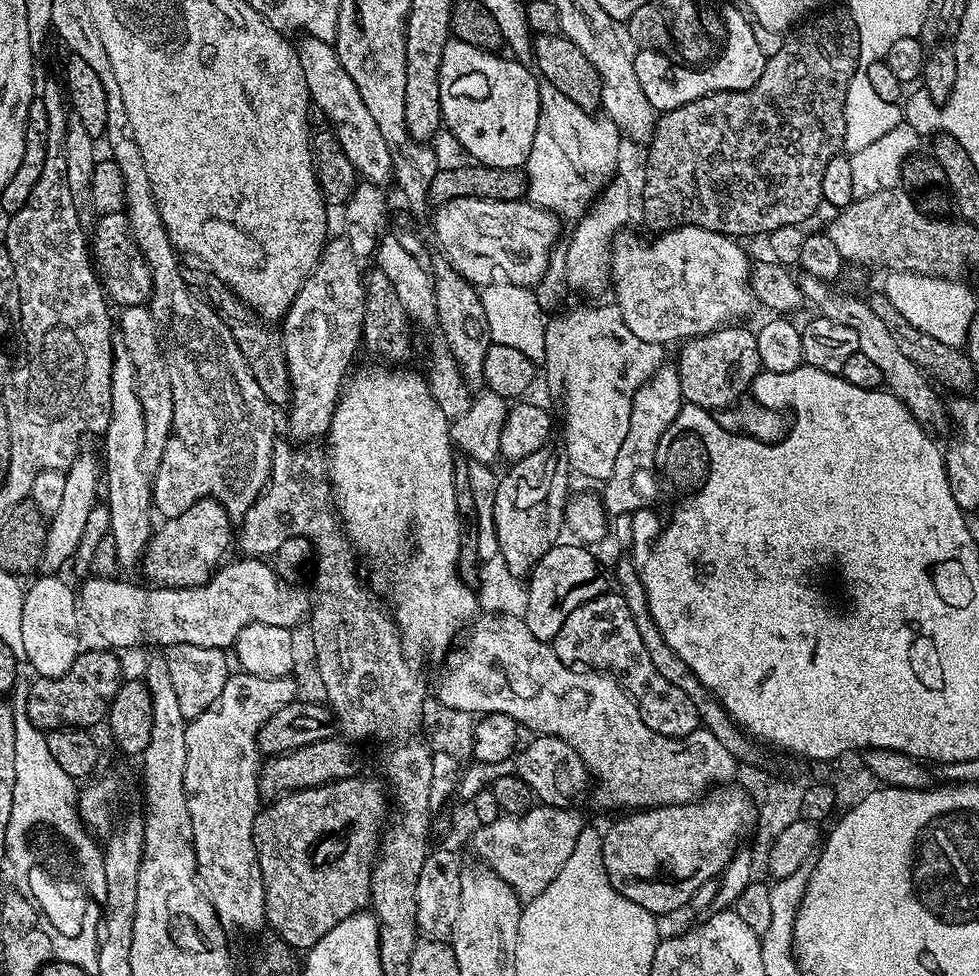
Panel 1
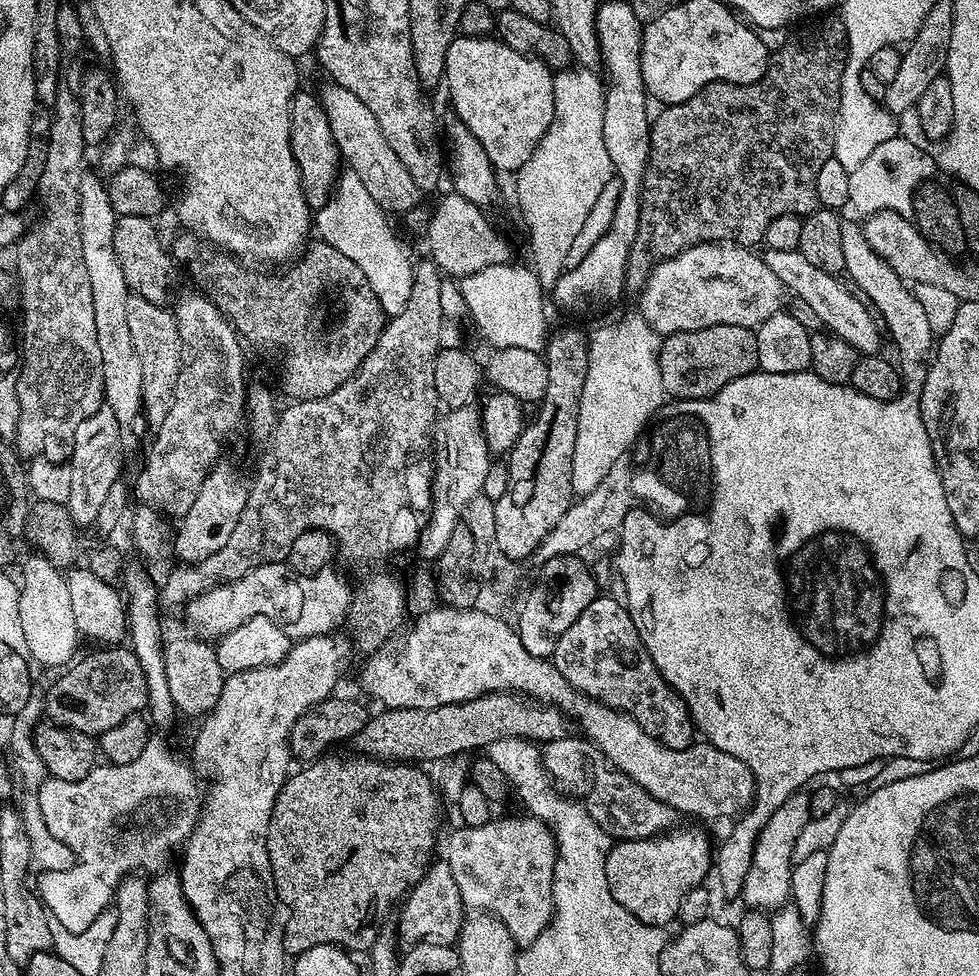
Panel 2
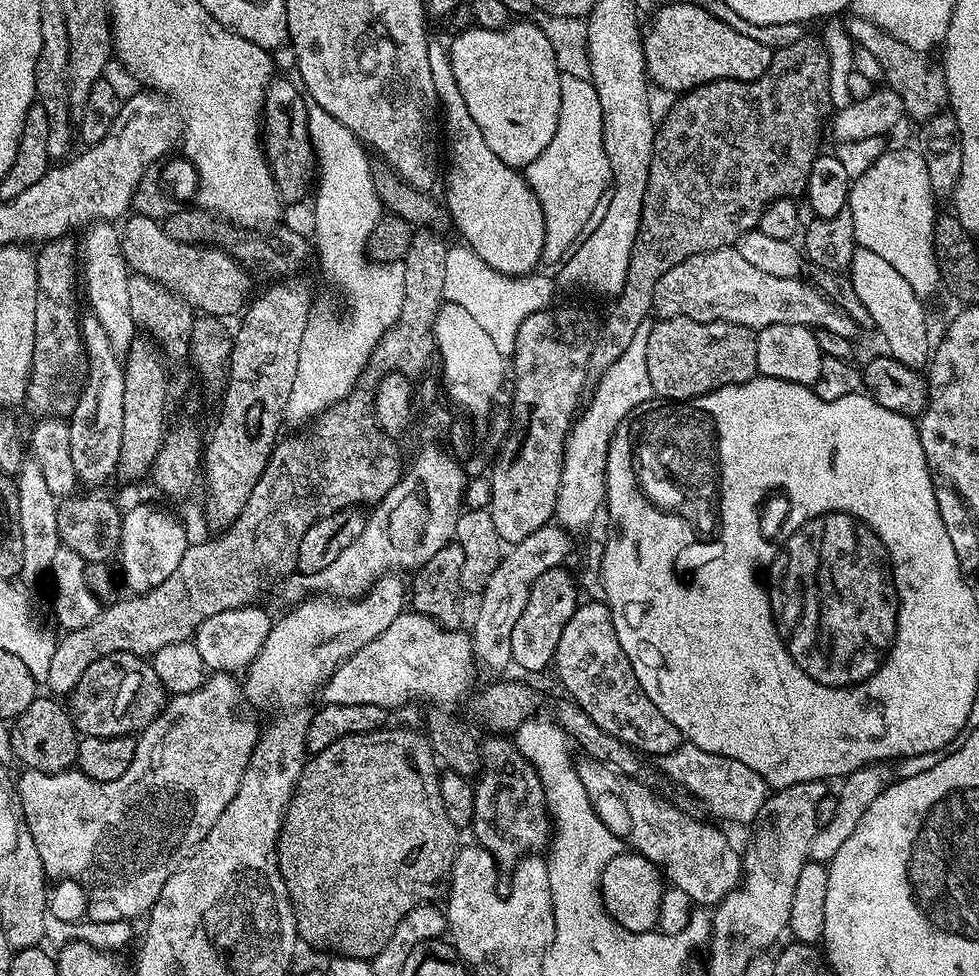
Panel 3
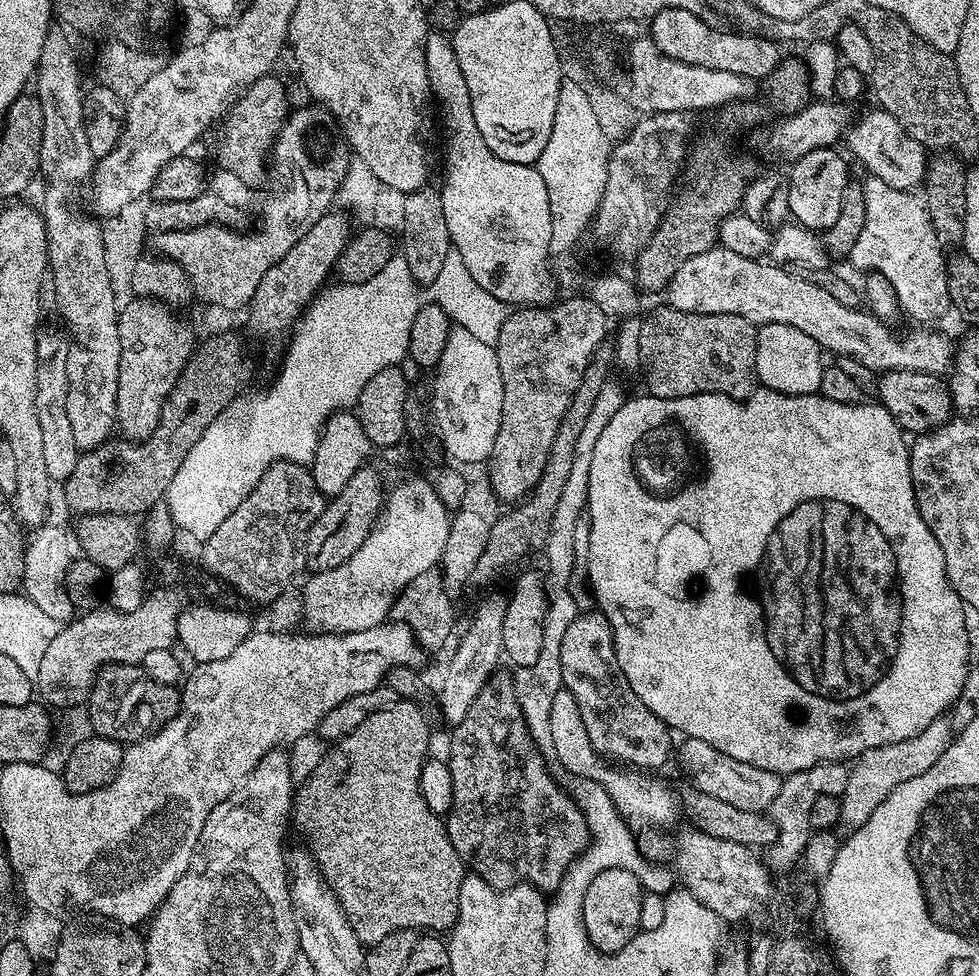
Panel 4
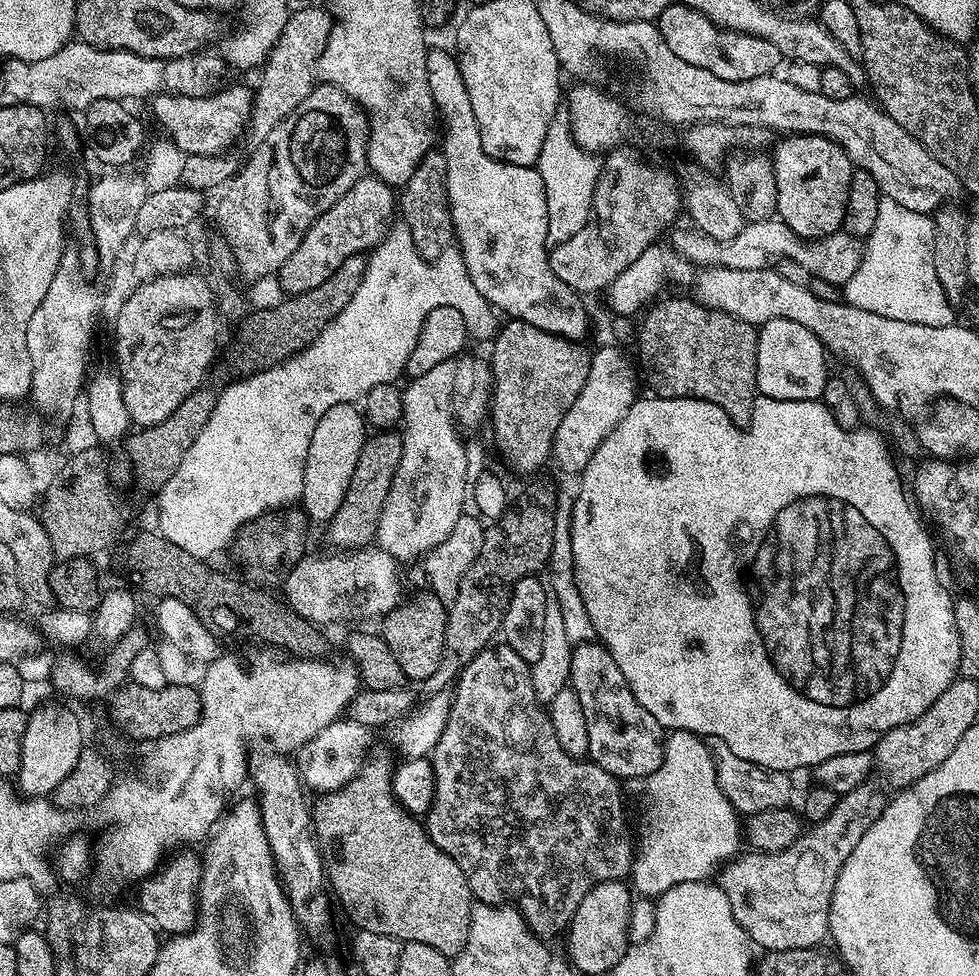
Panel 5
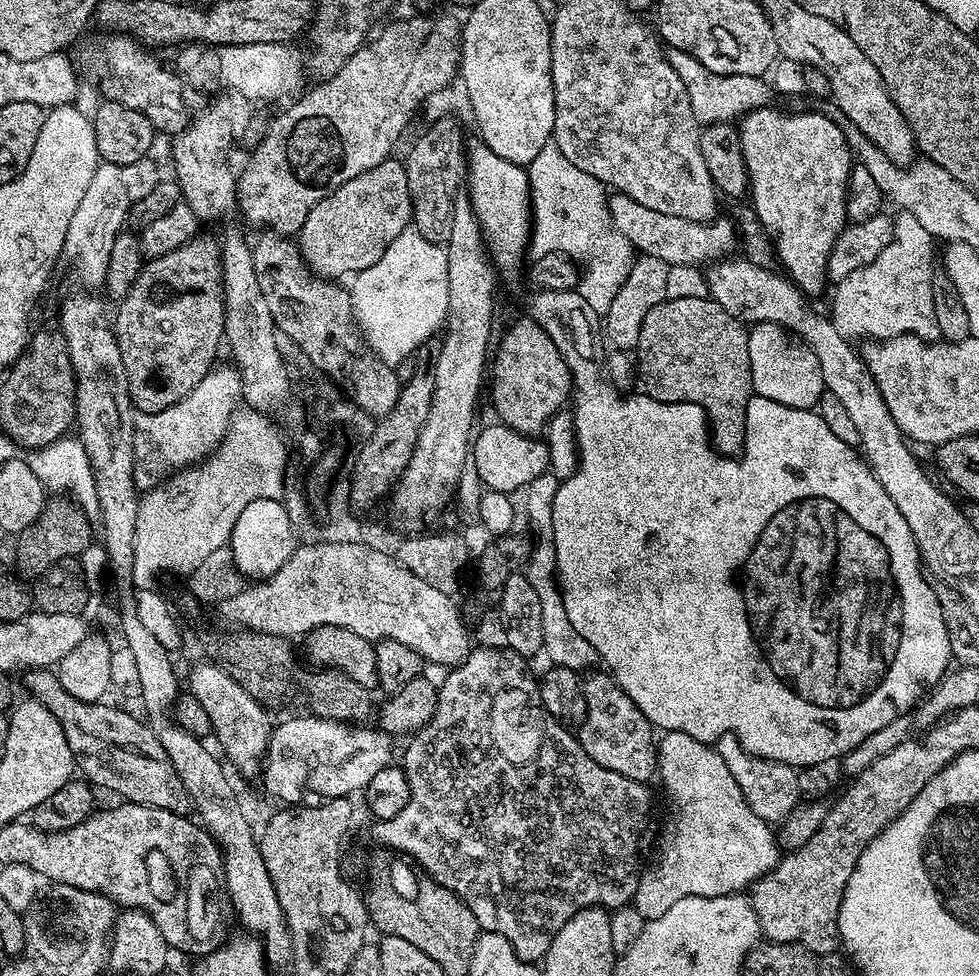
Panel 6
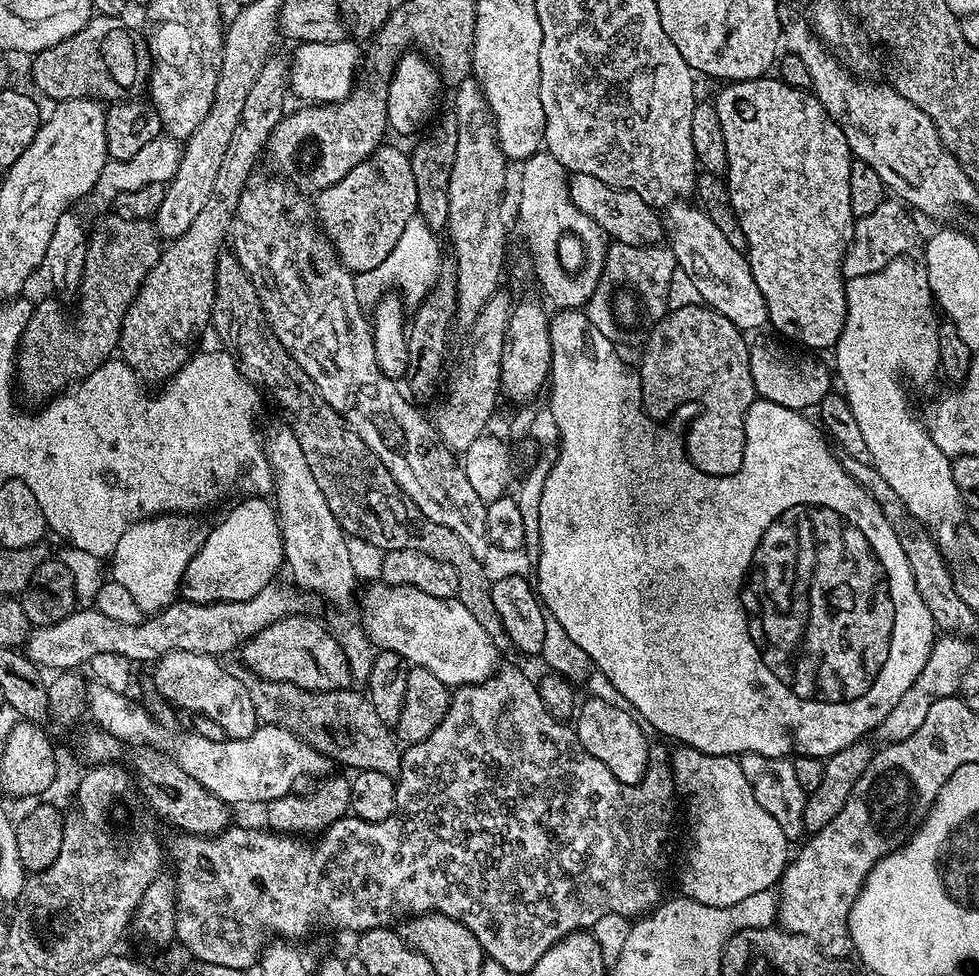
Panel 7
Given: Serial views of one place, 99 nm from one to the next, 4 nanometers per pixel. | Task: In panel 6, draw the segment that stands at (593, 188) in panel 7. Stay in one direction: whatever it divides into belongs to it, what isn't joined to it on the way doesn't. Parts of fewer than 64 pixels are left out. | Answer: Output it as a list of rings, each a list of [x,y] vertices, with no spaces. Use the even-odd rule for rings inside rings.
[[[612,194],[608,196],[608,209],[612,215],[614,226],[633,244],[637,253],[660,258],[662,262],[678,266],[711,266],[718,260],[733,255],[738,248],[738,229],[731,219],[707,220],[707,222],[690,222],[690,218],[674,218],[674,214],[666,214],[658,210],[650,210],[650,206],[642,206],[642,202],[634,202],[632,196]]]

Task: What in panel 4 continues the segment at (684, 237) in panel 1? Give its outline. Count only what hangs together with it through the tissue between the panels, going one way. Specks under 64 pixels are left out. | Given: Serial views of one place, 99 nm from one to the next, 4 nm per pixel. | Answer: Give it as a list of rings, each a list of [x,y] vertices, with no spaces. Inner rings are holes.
[[[719,246],[702,254],[694,254],[694,258],[676,267],[674,278],[666,289],[667,303],[673,308],[694,314],[738,314],[738,318],[746,318],[757,326],[762,324],[794,326],[794,330],[810,334],[810,338],[814,338],[814,342],[818,342],[825,353],[849,356],[878,374],[890,370],[918,370],[928,372],[932,376],[940,376],[953,367],[954,344],[942,333],[908,332],[905,336],[895,336],[892,333],[891,323],[880,320],[863,307],[842,306],[842,302],[837,302],[827,290],[818,290],[814,282],[806,282],[804,275],[796,273],[795,276],[792,273],[795,271],[775,262],[764,263],[763,259],[742,258],[742,254],[734,254],[734,250],[726,250]]]

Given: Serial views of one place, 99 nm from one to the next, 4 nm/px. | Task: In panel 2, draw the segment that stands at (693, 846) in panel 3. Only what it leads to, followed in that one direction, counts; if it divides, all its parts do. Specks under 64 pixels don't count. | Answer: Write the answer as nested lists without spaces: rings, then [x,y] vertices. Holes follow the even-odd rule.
[[[569,734],[566,738],[547,741],[543,745],[542,755],[544,769],[550,774],[553,784],[565,796],[579,800],[609,837],[617,841],[645,840],[677,827],[676,811],[666,806],[666,802],[658,802],[658,798],[642,790],[642,786],[622,774],[622,770],[613,768],[602,750],[598,750],[583,735]]]

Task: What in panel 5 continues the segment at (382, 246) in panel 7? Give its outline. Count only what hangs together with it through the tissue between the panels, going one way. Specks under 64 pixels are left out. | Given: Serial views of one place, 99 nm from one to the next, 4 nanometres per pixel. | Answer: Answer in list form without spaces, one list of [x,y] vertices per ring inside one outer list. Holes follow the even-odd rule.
[[[365,174],[330,210],[326,210],[306,230],[298,250],[286,258],[280,267],[278,281],[285,288],[285,293],[295,294],[314,290],[330,278],[351,256],[368,254],[388,235],[388,229],[398,212],[398,196],[393,185],[382,182],[376,176]],[[394,192],[394,193],[392,193]]]

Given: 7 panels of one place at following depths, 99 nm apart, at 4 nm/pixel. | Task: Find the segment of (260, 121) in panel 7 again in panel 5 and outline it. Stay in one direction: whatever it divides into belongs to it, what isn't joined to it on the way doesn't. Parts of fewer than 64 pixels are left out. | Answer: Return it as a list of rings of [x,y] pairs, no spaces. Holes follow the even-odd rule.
[[[196,270],[155,276],[152,280],[140,282],[134,294],[127,299],[114,323],[116,360],[120,363],[118,375],[128,418],[137,429],[153,428],[166,422],[166,418],[182,406],[187,396],[205,383],[204,375],[216,356],[216,316],[218,304],[214,299],[213,285],[208,285]]]

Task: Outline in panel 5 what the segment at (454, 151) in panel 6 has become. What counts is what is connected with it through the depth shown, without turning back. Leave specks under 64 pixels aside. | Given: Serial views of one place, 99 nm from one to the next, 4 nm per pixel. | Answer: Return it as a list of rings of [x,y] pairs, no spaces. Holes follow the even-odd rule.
[[[438,150],[430,151],[423,156],[418,168],[402,186],[398,198],[402,222],[411,230],[411,244],[425,263],[435,263],[445,249],[451,247],[455,237],[445,182],[446,162],[443,153]]]

